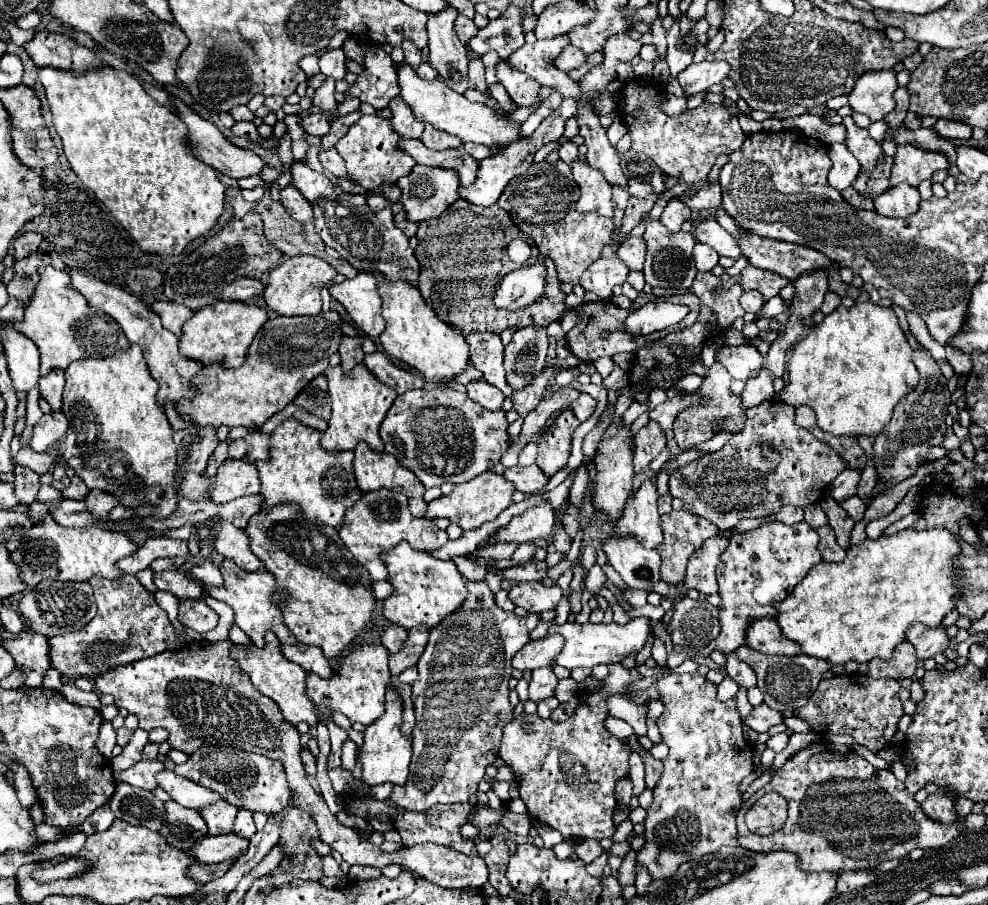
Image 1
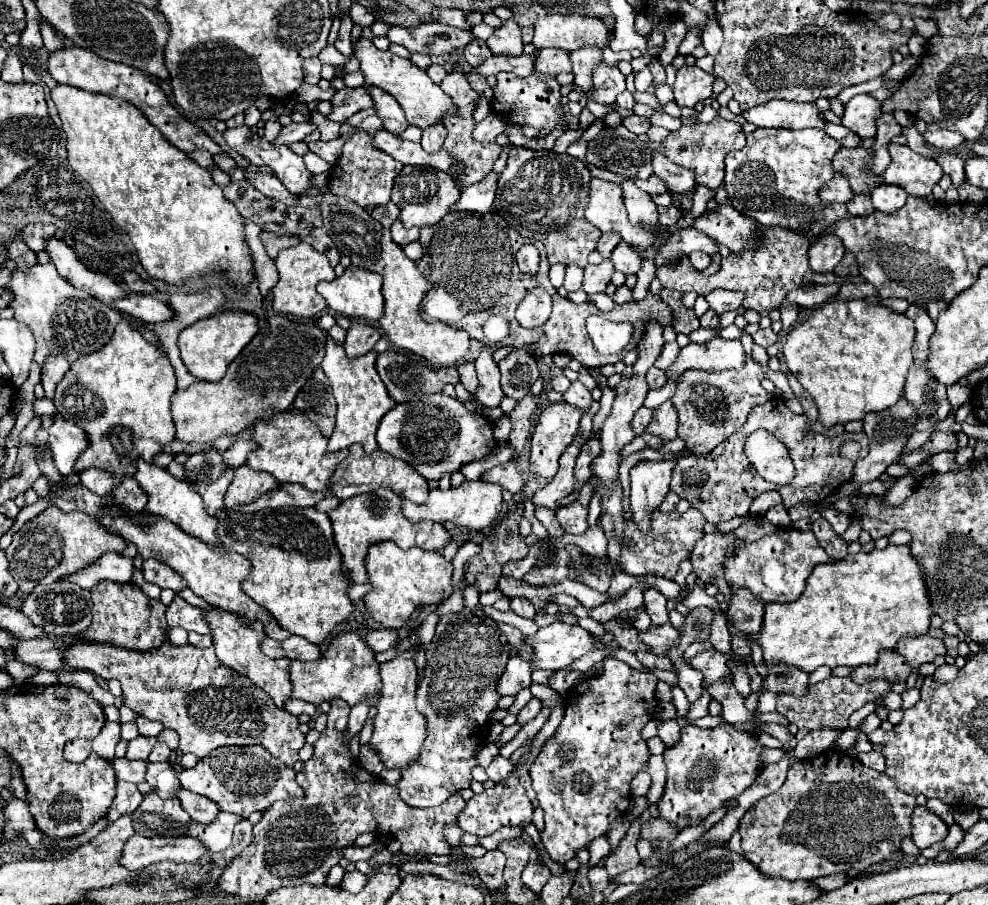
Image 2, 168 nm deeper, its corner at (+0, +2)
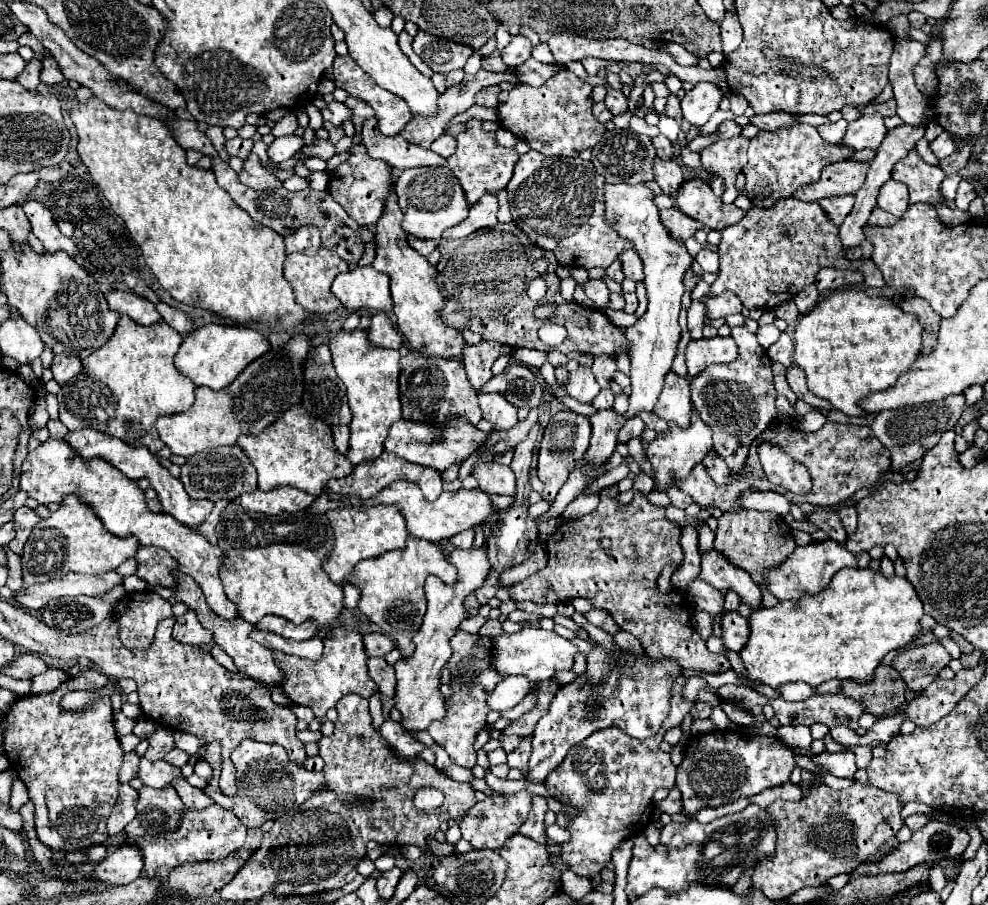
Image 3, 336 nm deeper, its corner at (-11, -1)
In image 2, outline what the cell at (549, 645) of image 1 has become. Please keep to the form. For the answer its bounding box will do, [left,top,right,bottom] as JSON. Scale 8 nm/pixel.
[496,655,532,695]

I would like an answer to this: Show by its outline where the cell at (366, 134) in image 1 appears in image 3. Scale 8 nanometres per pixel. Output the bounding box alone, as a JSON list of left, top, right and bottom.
[329,144,395,226]

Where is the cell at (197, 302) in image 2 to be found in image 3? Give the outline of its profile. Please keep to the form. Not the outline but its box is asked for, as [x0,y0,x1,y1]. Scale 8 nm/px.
[157,302,193,336]

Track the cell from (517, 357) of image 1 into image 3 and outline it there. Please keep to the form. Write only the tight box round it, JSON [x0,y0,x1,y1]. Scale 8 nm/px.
[483,364,543,408]

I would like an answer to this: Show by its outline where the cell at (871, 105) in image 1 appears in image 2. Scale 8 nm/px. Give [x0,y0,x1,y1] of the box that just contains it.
[842,95,882,139]

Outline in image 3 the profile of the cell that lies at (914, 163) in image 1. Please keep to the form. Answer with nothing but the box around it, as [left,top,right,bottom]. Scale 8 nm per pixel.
[893,150,971,224]

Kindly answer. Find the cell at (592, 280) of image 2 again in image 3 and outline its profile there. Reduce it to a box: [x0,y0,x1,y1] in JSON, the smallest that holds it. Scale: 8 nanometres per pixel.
[585,280,609,308]

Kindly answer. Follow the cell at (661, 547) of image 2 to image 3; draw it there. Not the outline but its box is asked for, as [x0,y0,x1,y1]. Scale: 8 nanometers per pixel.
[511,486,731,674]

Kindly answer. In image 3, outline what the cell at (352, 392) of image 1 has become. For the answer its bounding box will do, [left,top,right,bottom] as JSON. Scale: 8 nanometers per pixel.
[329,330,401,464]

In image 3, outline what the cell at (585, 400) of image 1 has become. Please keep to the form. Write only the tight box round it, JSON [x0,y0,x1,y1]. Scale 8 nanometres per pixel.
[565,368,601,404]

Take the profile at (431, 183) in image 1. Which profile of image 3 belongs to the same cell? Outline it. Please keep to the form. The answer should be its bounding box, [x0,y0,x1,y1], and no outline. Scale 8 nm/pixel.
[395,166,469,240]

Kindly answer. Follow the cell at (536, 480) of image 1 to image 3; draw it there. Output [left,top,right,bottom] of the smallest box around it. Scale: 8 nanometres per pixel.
[473,462,515,494]

